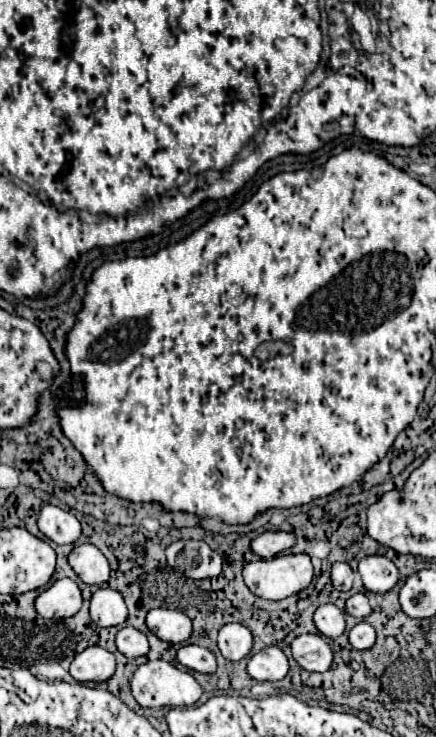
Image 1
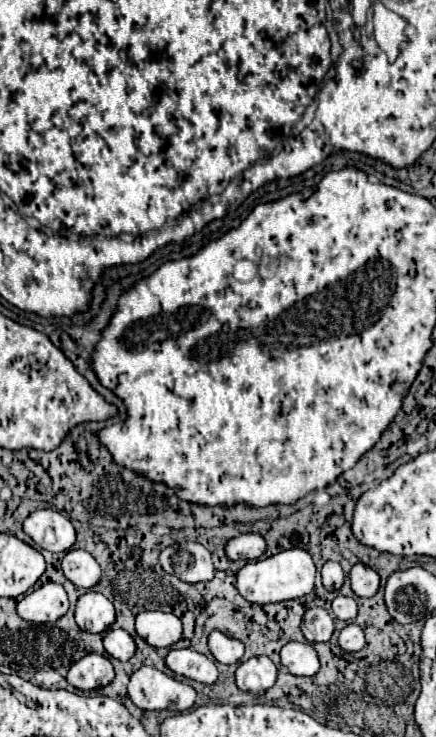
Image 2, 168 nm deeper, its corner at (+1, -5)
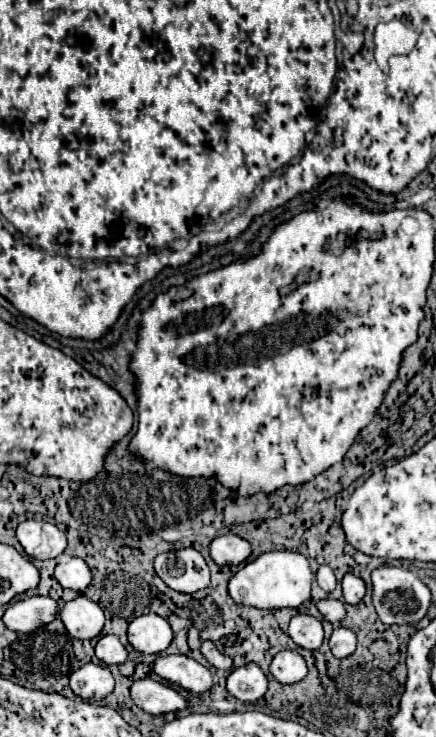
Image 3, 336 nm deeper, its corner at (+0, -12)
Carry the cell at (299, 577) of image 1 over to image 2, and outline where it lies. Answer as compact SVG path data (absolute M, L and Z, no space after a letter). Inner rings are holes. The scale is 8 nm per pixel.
M288 549L266 559L248 561L236 575L236 587L242 593L242 597L250 603L260 603L260 605L280 603L308 595L314 589L314 575L316 575L316 567L308 551Z

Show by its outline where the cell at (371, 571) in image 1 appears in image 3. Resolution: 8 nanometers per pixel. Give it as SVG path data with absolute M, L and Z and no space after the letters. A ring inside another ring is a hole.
M345 574L341 580L341 586L343 586L343 596L345 596L347 604L357 604L365 594L363 580L353 574Z

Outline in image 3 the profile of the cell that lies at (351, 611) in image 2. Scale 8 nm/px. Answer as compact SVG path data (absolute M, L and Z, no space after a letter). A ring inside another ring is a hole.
M325 598L325 600L319 600L317 602L317 610L323 614L325 620L329 620L331 624L337 624L343 620L345 616L345 608L343 608L343 602L339 600L333 600L333 598Z

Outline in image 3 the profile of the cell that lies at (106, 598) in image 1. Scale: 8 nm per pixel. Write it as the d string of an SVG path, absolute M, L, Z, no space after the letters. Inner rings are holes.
M79 596L75 600L65 602L65 606L61 608L61 620L65 630L73 638L87 640L99 636L105 622L105 614L95 602Z

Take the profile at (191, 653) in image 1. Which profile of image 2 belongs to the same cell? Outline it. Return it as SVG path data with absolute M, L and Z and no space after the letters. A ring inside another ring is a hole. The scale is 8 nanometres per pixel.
M172 649L166 657L166 665L178 675L184 675L206 685L218 679L218 669L214 661L192 649Z

